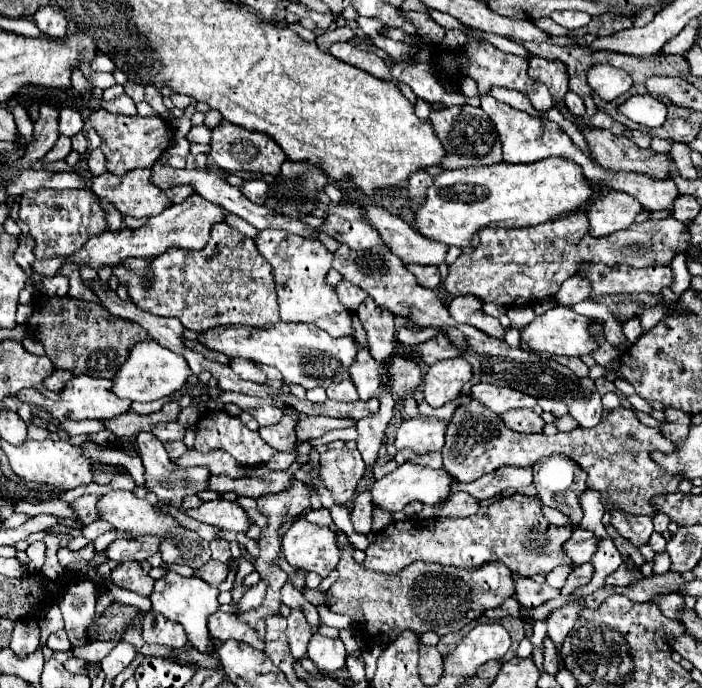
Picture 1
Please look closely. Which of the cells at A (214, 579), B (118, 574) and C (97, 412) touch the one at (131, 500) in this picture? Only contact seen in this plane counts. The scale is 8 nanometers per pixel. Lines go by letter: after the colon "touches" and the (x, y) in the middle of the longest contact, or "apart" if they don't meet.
A: touches (204, 564)
B: apart
C: apart

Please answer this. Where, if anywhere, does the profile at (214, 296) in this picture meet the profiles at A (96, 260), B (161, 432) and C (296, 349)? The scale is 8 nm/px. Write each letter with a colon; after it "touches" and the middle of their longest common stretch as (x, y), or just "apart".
A: touches (188, 249)
B: apart
C: touches (241, 324)

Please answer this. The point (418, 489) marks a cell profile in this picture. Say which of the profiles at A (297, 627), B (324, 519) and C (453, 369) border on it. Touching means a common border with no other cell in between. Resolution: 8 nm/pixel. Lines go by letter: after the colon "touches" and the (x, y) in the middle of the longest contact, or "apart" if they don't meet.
A: apart
B: apart
C: apart

